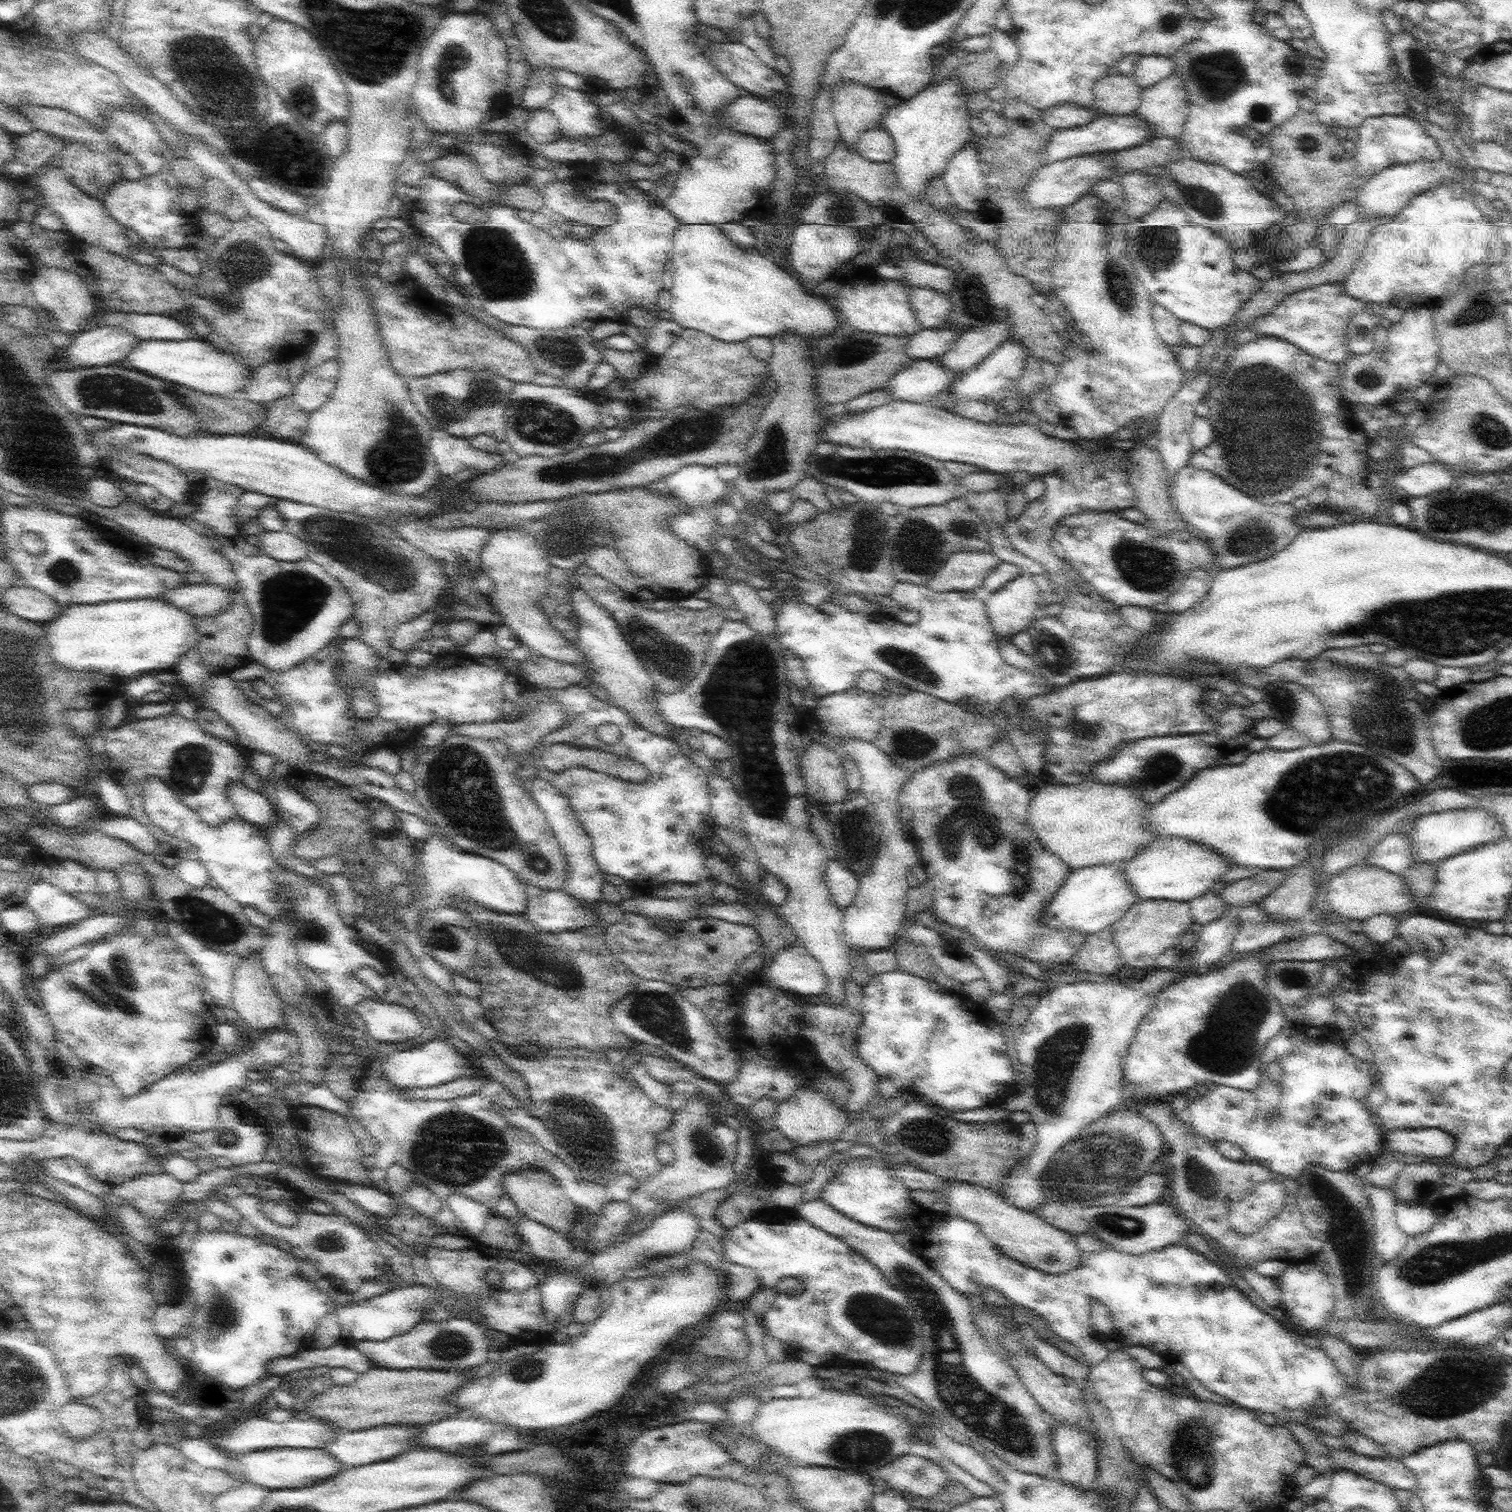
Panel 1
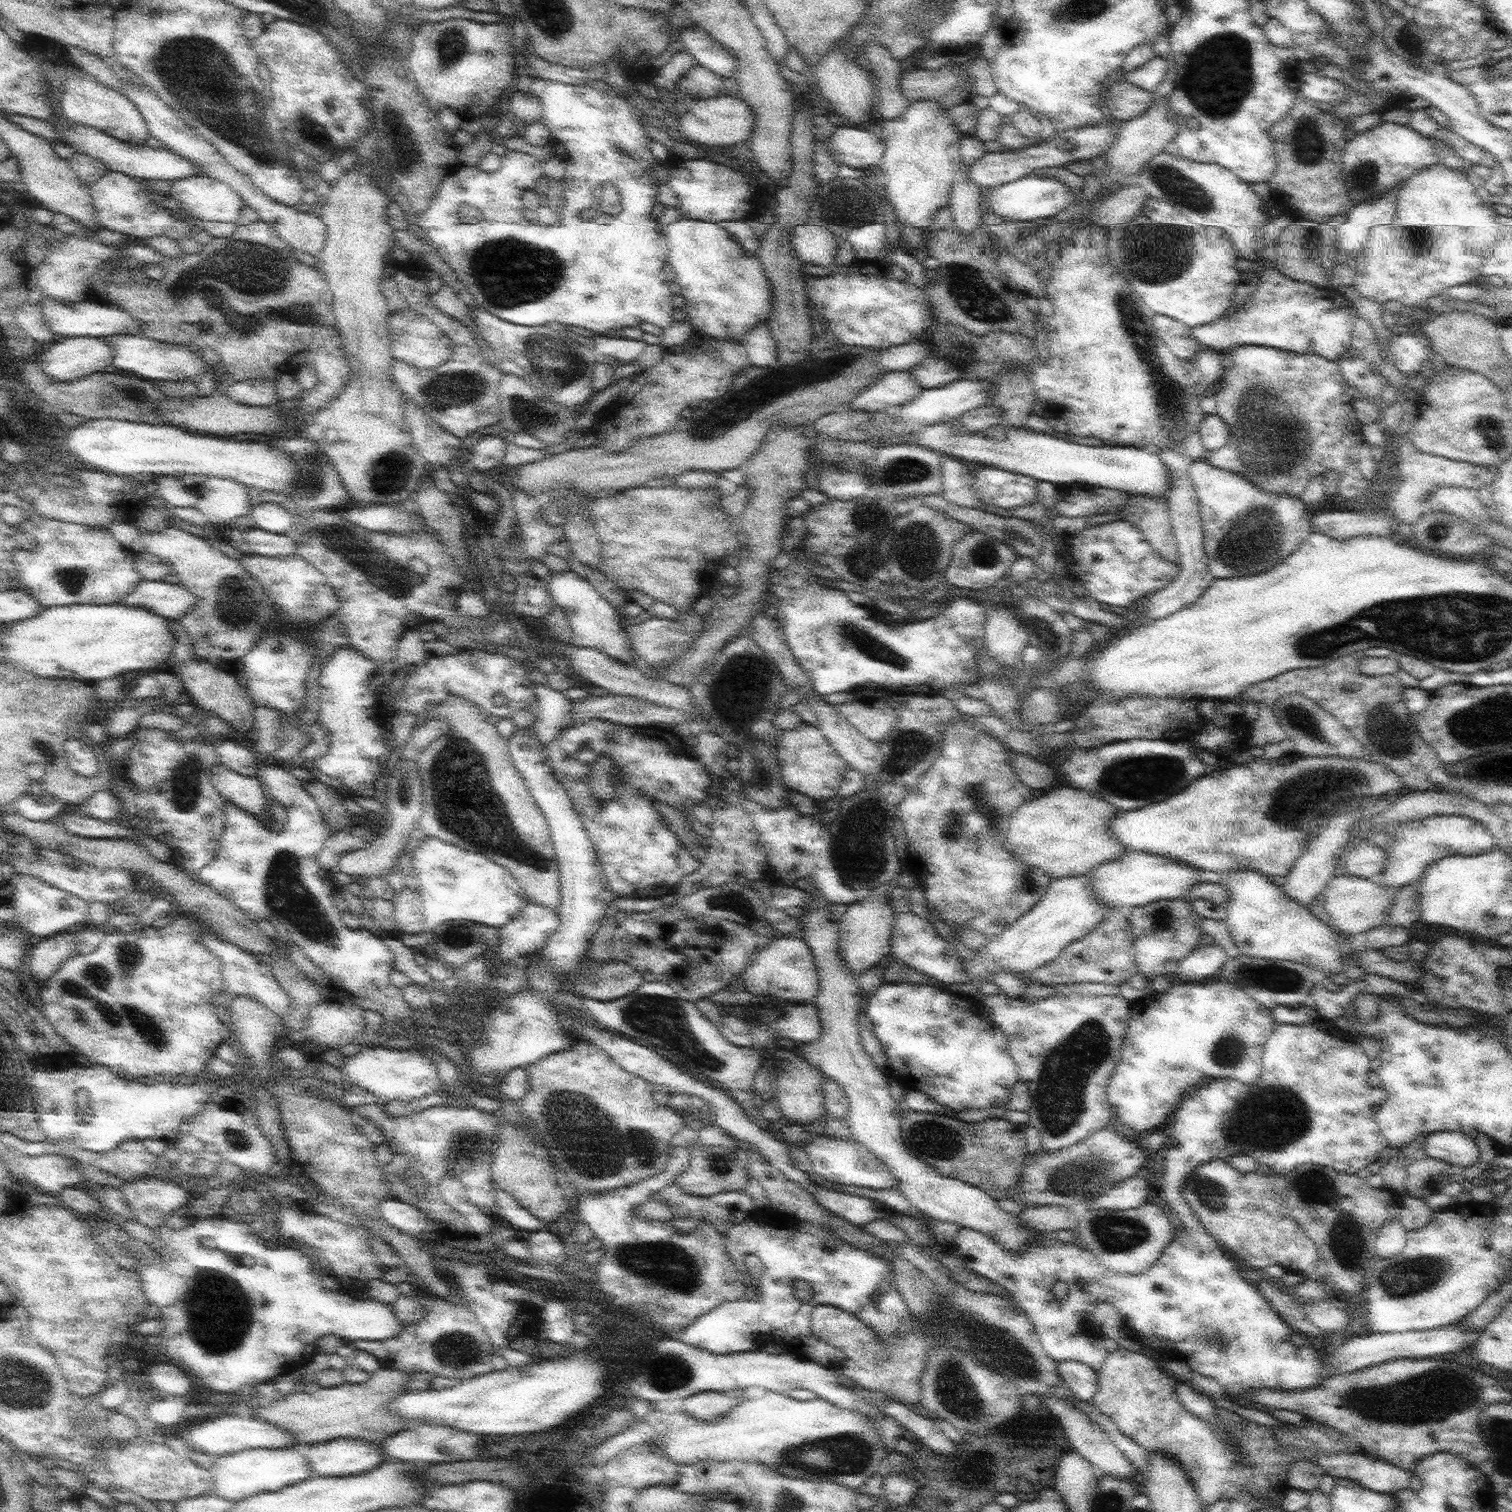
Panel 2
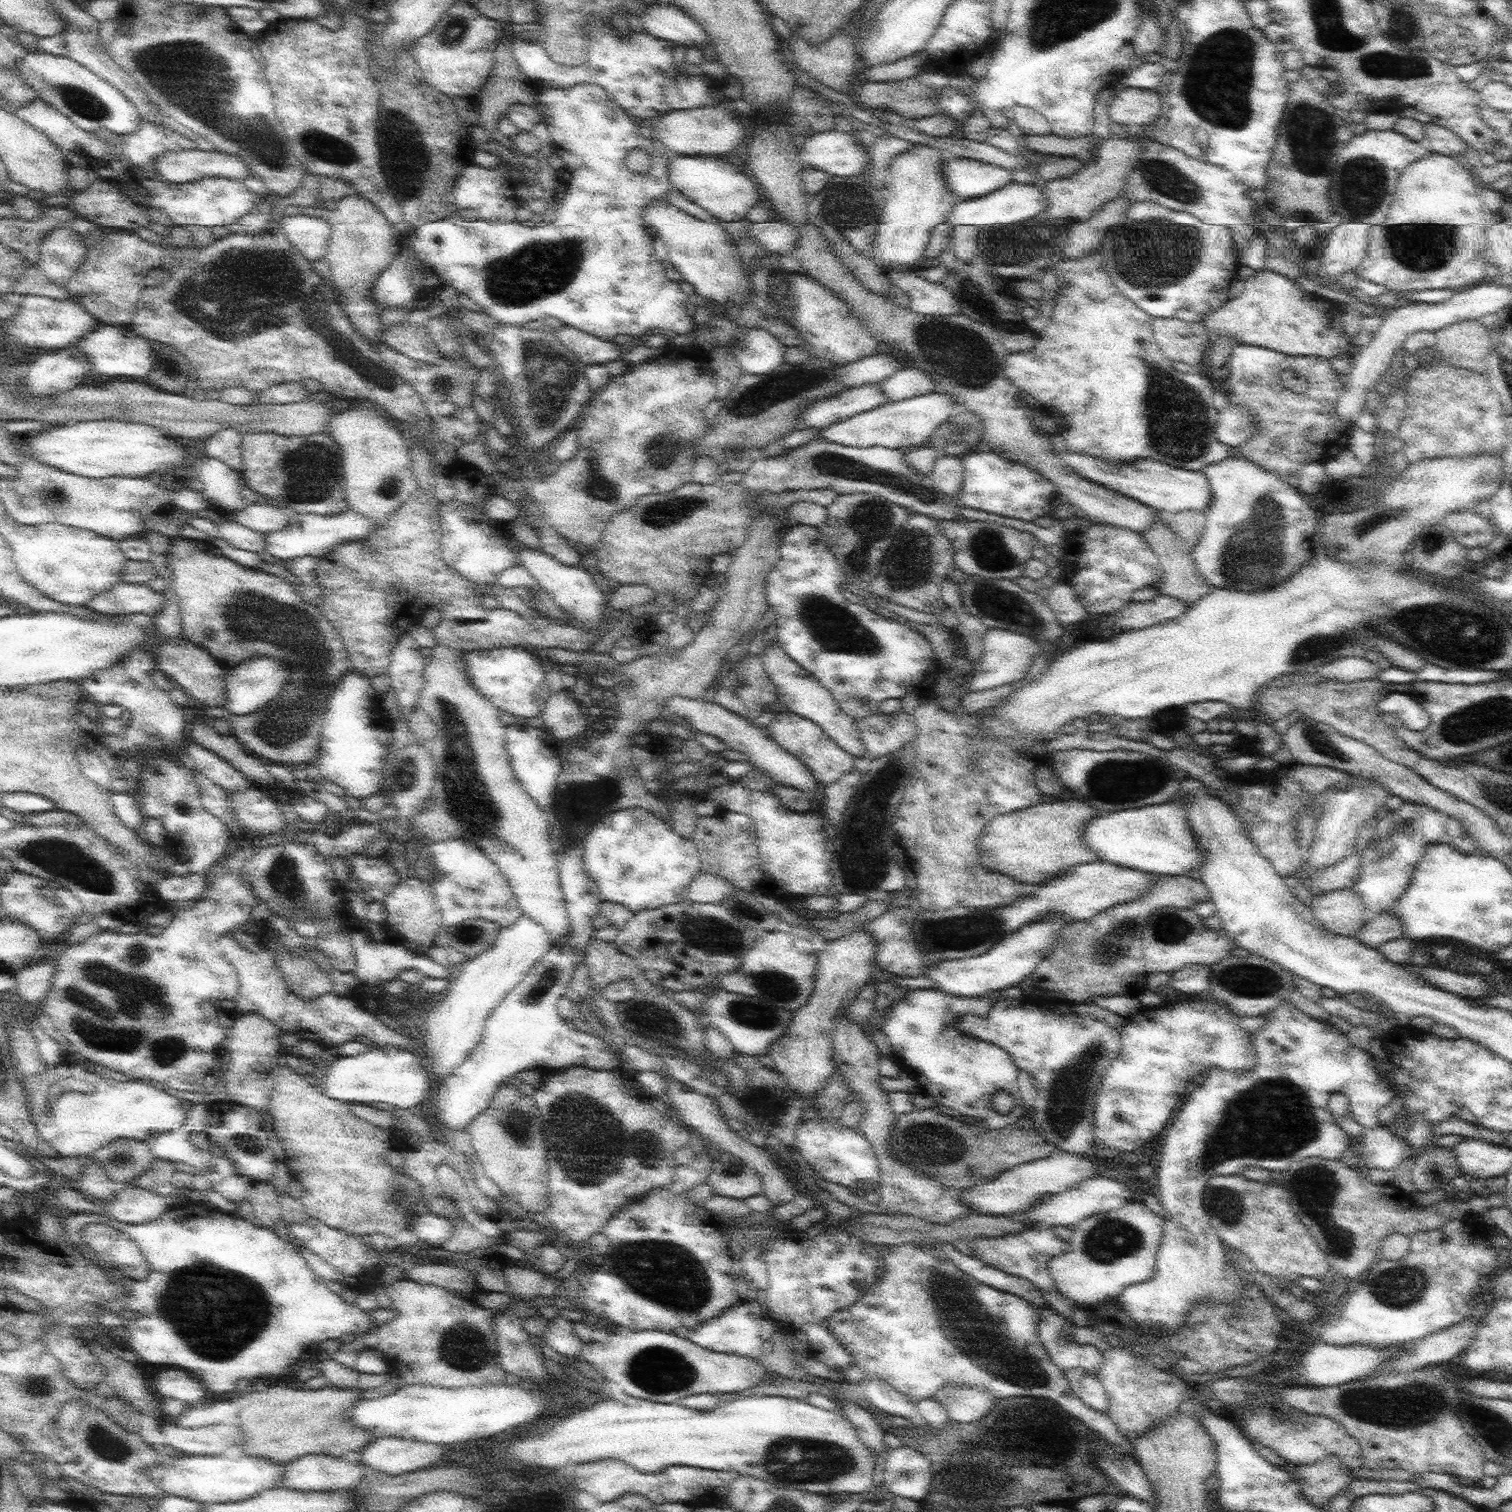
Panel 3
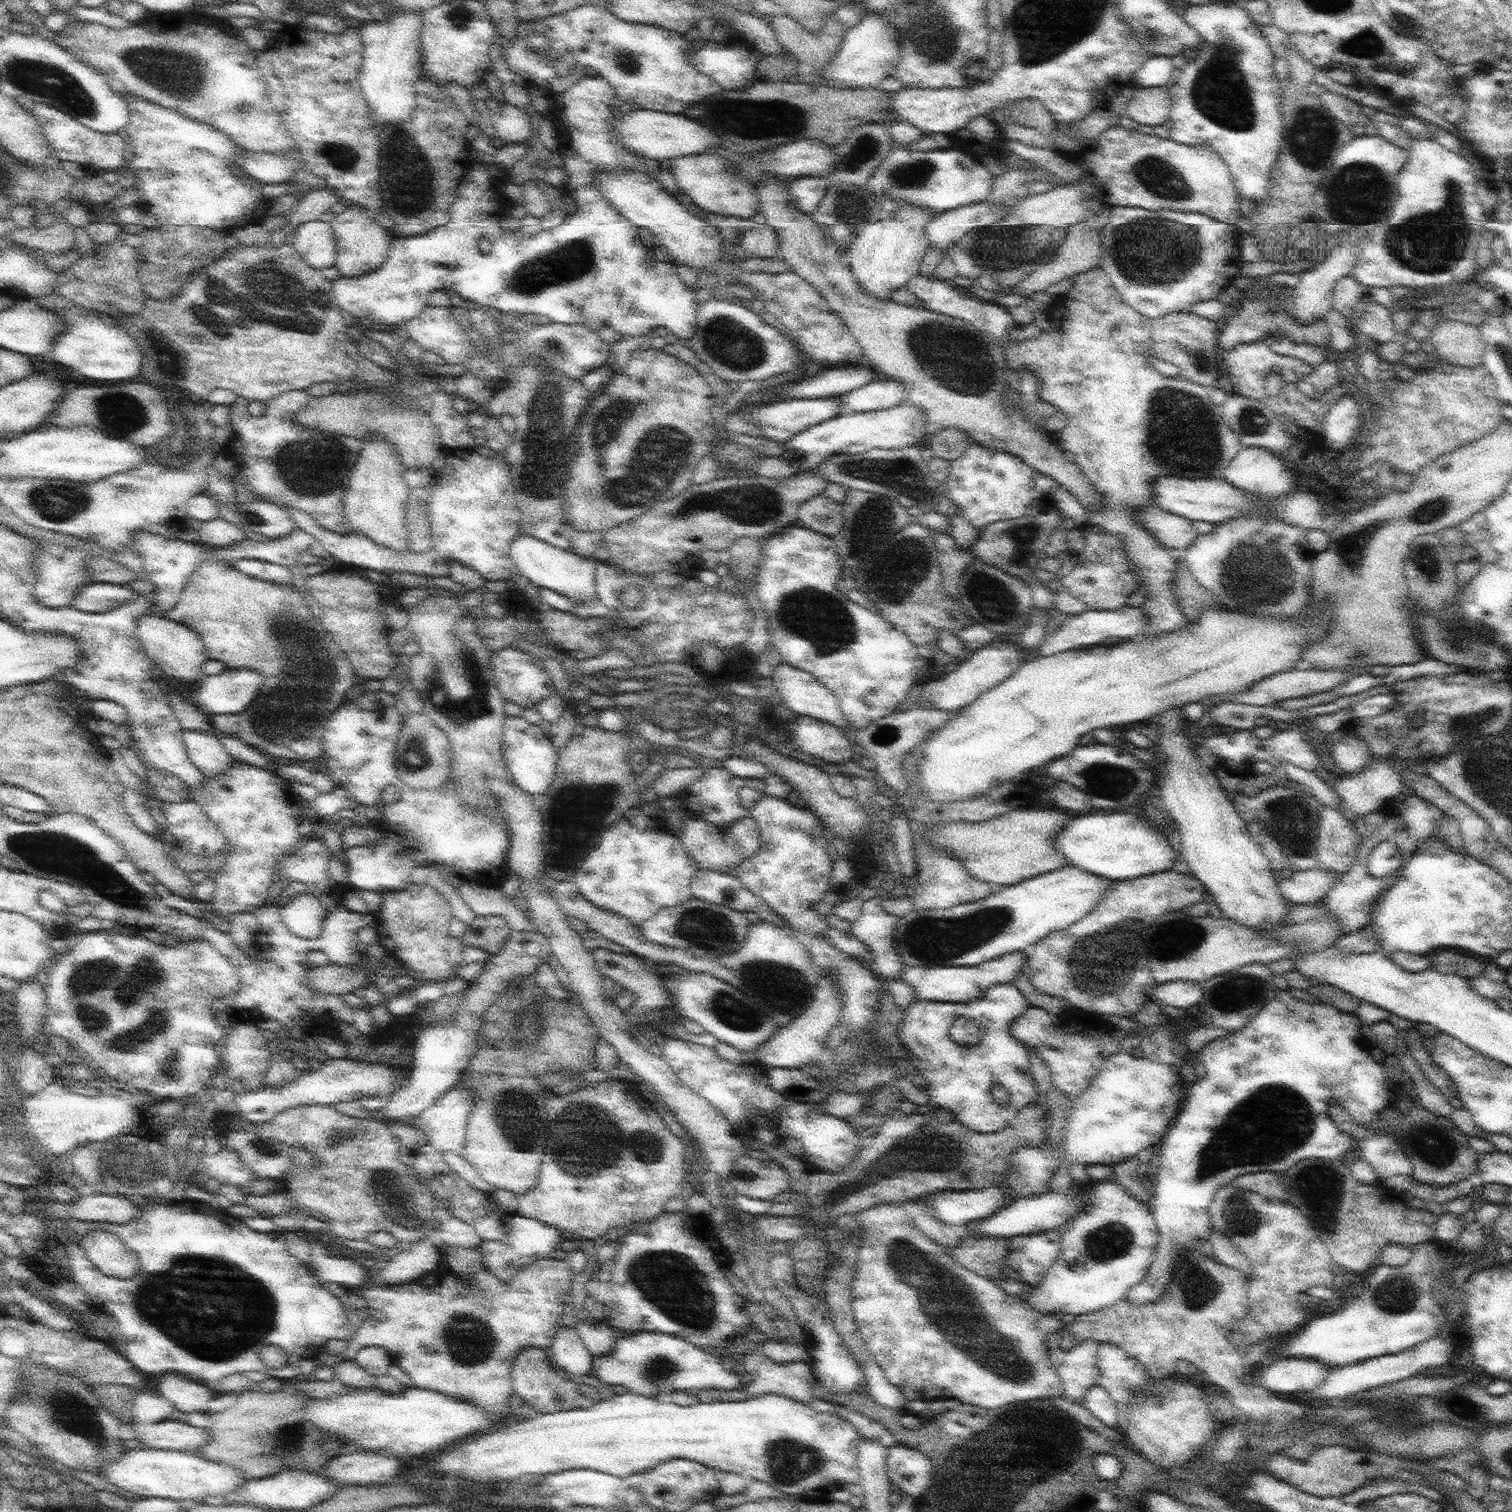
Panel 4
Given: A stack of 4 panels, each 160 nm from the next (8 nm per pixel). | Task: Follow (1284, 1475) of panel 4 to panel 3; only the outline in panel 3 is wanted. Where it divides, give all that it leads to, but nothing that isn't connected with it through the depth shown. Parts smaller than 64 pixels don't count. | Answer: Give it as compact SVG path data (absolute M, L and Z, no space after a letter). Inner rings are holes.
M1336 1455L1324 1457L1314 1464L1294 1466L1294 1469L1290 1464L1286 1464L1284 1470L1292 1470L1292 1474L1298 1476L1297 1480L1306 1500L1318 1508L1325 1506L1338 1491L1343 1491L1354 1479L1350 1475L1352 1469L1348 1469Z

